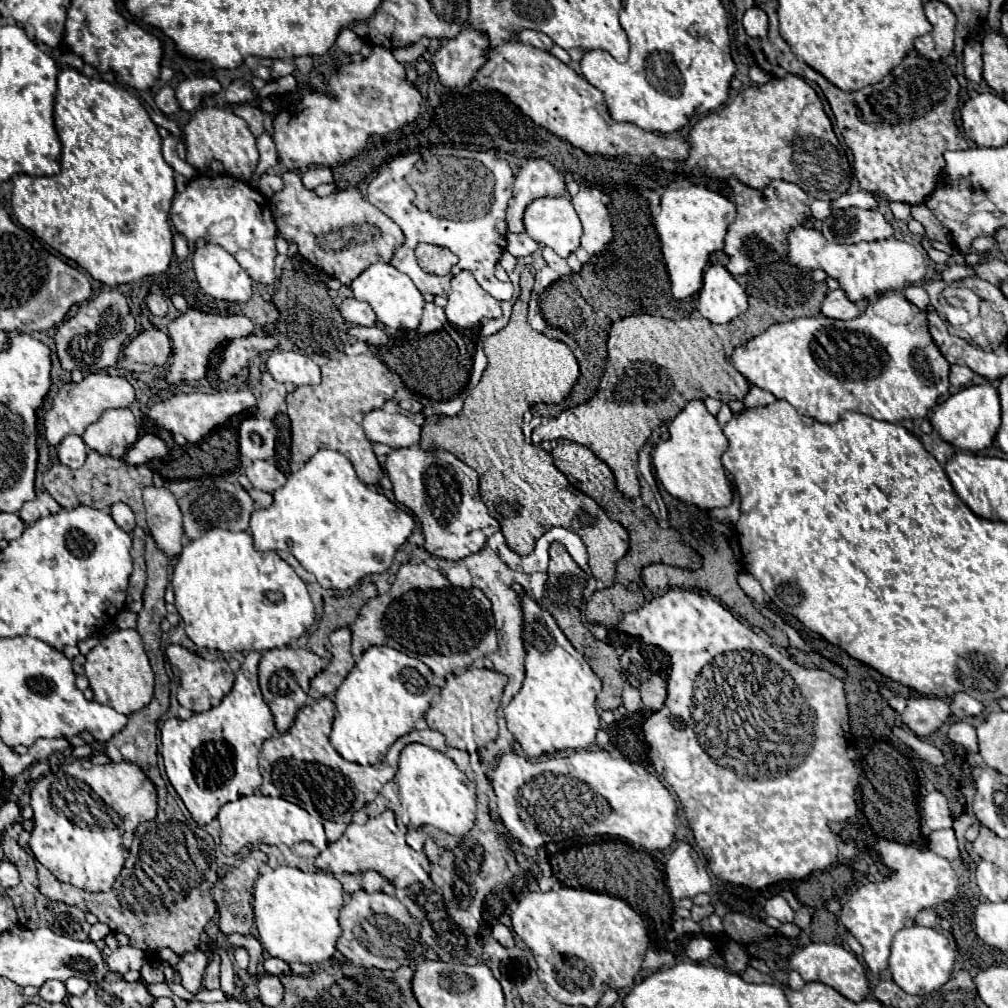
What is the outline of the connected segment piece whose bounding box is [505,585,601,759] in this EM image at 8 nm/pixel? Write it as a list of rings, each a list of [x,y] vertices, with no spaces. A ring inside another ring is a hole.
[[[515,585],[515,591],[521,595],[525,611],[523,639],[527,649],[527,675],[521,691],[505,707],[507,727],[521,745],[523,753],[531,759],[555,751],[587,749],[595,741],[601,725],[595,709],[595,697],[601,691],[601,681],[585,657],[561,633],[549,611],[529,599],[519,585]]]

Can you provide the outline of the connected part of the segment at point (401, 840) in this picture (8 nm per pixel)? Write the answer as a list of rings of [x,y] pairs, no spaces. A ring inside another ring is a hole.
[[[385,811],[383,815],[379,815],[375,819],[367,819],[367,823],[363,823],[363,825],[351,823],[347,827],[347,831],[343,833],[343,837],[327,847],[327,867],[333,873],[363,873],[363,871],[373,869],[373,871],[381,873],[387,881],[391,881],[395,887],[409,887],[413,883],[423,883],[425,881],[425,875],[427,875],[423,871],[421,863],[417,861],[417,853],[405,843],[405,835],[397,829],[393,811]]]

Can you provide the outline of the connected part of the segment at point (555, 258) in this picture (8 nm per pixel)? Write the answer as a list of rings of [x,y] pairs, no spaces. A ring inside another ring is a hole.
[[[543,247],[543,259],[545,259],[547,265],[549,265],[551,269],[555,269],[559,275],[569,275],[569,273],[571,273],[567,261],[565,261],[563,257],[559,257],[551,247]]]

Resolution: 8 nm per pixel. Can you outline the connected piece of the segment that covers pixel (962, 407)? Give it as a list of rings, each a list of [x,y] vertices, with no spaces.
[[[989,383],[965,387],[959,393],[951,395],[945,403],[941,403],[941,407],[937,407],[933,411],[931,425],[941,435],[941,439],[945,439],[947,443],[957,447],[959,451],[971,451],[971,453],[983,451],[993,443],[995,433],[1001,425],[999,395]]]

